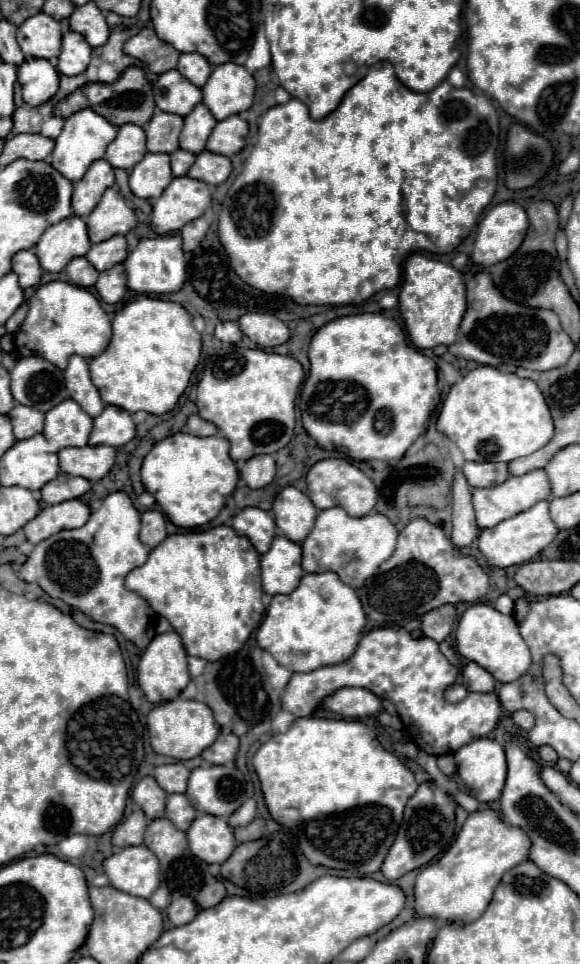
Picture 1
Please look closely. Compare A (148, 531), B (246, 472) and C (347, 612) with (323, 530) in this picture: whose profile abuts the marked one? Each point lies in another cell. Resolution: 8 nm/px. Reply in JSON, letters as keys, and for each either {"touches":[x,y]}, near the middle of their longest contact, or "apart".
{"A":"apart","B":"apart","C":{"touches":[337,576]}}

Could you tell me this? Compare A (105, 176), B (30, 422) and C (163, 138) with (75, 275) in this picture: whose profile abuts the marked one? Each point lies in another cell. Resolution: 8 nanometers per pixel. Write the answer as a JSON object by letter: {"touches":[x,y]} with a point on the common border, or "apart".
{"A":"apart","B":"apart","C":"apart"}

